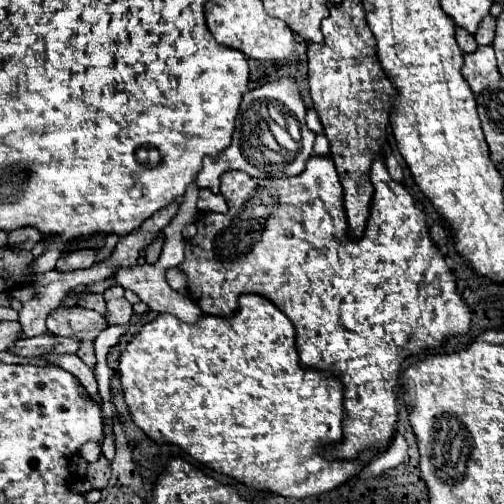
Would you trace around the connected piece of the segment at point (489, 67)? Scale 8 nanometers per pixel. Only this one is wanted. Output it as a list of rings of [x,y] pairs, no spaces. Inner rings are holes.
[[[488,45],[488,47],[478,47],[474,53],[466,53],[462,75],[474,93],[484,91],[494,81],[500,81],[502,75],[496,65],[494,49]]]

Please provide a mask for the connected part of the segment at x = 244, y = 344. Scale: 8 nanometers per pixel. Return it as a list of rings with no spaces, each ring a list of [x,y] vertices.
[[[246,293],[240,295],[238,299],[238,309],[230,315],[230,317],[214,317],[214,315],[202,315],[196,323],[184,323],[178,321],[174,315],[162,313],[158,315],[154,321],[142,325],[140,333],[134,335],[134,339],[128,343],[126,351],[122,351],[120,357],[120,381],[122,381],[122,389],[124,389],[124,397],[126,403],[130,407],[130,415],[134,419],[134,423],[154,441],[158,443],[174,443],[180,445],[184,451],[188,451],[196,461],[226,473],[250,487],[256,489],[266,489],[272,493],[280,493],[284,497],[308,497],[308,495],[320,495],[324,491],[330,491],[342,483],[346,483],[348,479],[356,477],[374,457],[380,455],[380,451],[376,449],[366,449],[362,451],[356,459],[326,459],[324,451],[326,447],[334,445],[336,441],[342,439],[342,393],[344,393],[344,385],[340,381],[340,377],[332,377],[330,373],[318,371],[318,369],[310,369],[310,367],[302,367],[300,359],[298,359],[298,351],[296,351],[296,343],[294,343],[294,325],[290,323],[290,319],[266,297],[256,295],[256,293]]]

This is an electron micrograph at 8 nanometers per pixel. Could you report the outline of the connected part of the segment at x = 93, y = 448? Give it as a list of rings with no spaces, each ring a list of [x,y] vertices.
[[[86,443],[82,449],[80,449],[80,457],[86,461],[86,463],[94,463],[98,461],[102,449],[100,449],[100,443]]]

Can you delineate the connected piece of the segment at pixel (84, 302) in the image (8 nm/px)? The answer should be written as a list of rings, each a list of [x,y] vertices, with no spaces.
[[[84,293],[78,297],[78,305],[86,307],[86,309],[94,309],[98,313],[106,313],[106,305],[104,305],[104,297],[100,293]]]

